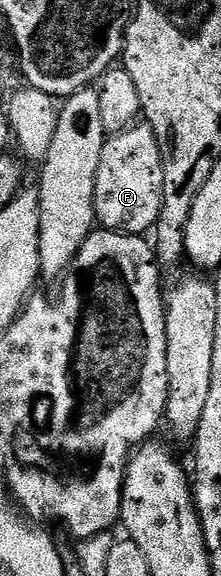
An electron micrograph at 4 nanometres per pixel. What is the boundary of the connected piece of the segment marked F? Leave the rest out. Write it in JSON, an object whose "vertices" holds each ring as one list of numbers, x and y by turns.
{"vertices":[[134,123,120,133,106,136,103,155,99,155,99,171,95,171,95,221,100,228,113,233,145,235,156,226,163,203,163,155,153,128]]}

